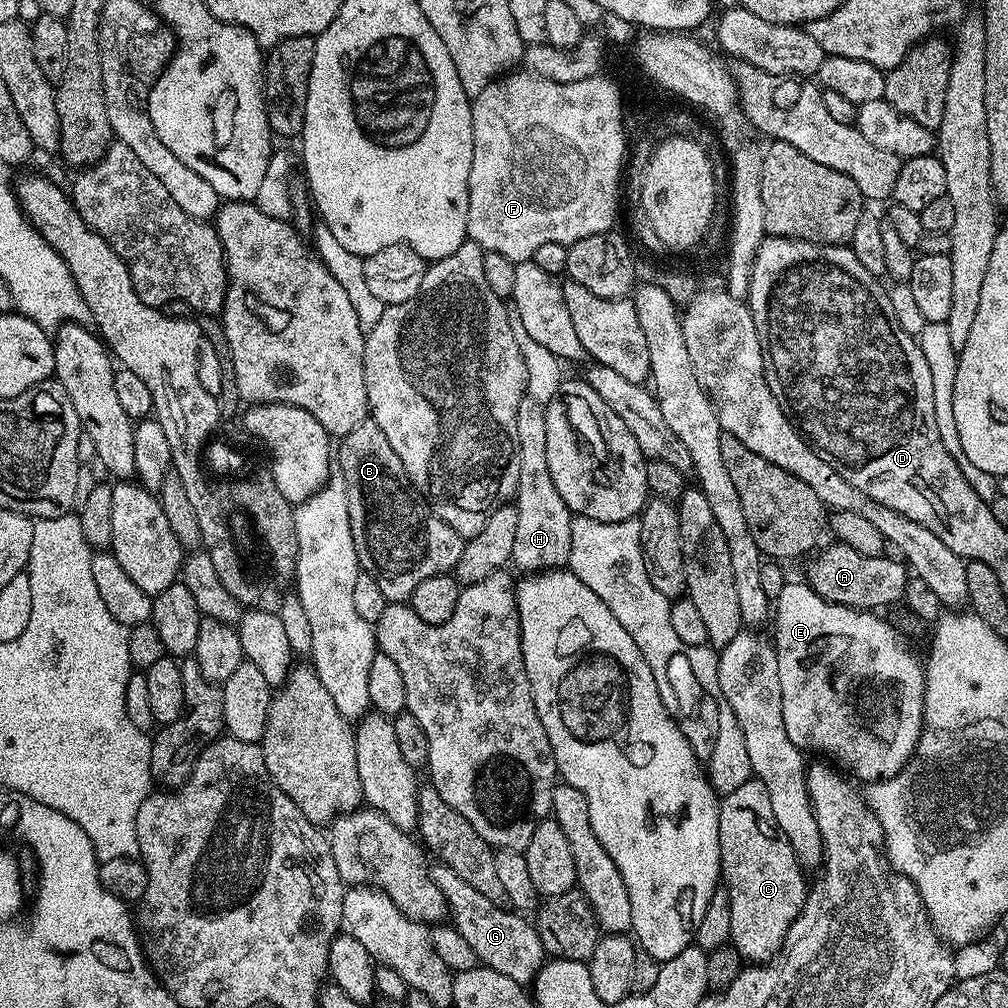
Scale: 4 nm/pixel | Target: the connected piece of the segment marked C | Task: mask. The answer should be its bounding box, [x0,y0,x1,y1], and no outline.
[718,778,806,964]

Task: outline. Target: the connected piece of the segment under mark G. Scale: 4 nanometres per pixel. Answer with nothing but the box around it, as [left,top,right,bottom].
[430,862,546,985]

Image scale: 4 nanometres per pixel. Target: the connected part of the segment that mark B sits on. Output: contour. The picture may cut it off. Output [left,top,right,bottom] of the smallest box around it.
[338,418,465,602]

